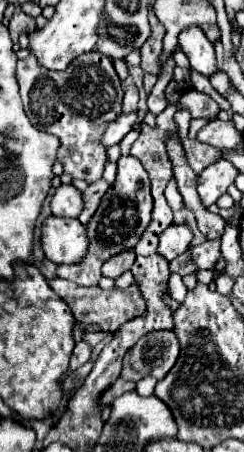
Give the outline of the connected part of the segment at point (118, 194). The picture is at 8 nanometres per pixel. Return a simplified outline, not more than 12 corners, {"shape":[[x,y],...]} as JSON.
{"shape":[[135,157],[87,223],[89,249],[57,277],[97,285],[101,265],[151,223],[151,183]]}

